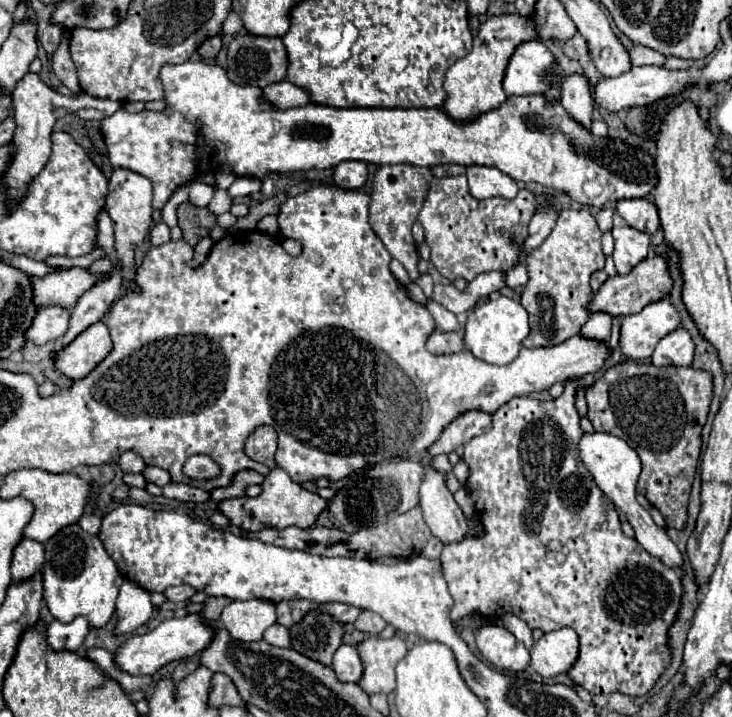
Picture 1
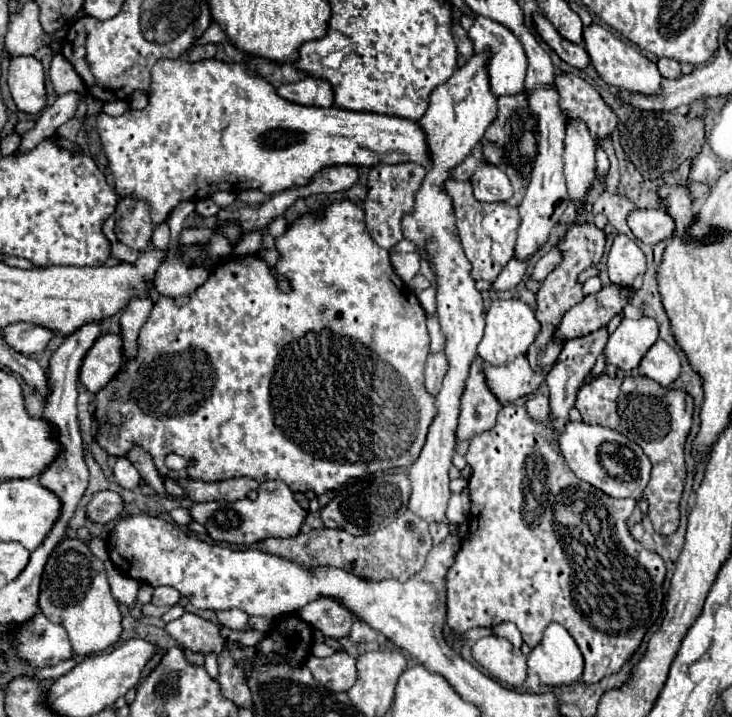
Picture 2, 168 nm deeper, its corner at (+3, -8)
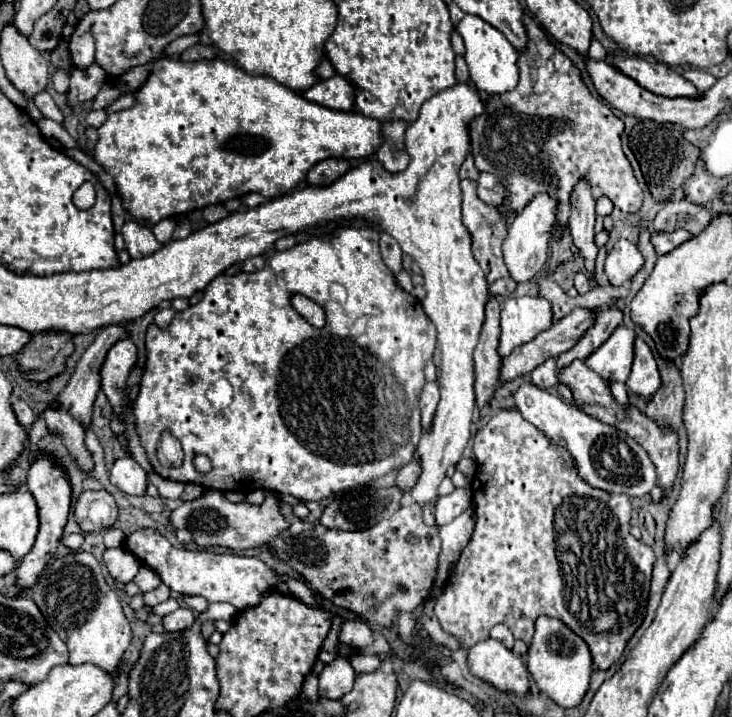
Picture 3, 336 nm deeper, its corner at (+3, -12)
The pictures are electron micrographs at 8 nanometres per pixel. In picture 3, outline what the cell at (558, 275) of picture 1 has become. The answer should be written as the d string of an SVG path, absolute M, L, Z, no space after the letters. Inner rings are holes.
M549 358L541 366L537 366L531 372L531 382L535 386L539 386L539 388L551 388L551 386L555 386L559 382L557 380L557 372L555 372L555 360Z

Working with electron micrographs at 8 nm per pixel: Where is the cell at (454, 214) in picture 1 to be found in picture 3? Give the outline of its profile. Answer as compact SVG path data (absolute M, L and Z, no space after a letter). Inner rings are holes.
M461 180L461 190L463 190L463 224L471 234L471 250L473 250L475 260L483 268L489 284L499 278L509 278L509 270L505 268L503 248L501 248L501 244L505 242L505 232L507 232L507 218L497 208L481 202L477 198L473 180Z

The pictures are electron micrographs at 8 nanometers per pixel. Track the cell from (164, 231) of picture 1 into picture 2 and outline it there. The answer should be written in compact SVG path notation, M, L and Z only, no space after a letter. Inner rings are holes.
M163 222L163 224L157 224L155 226L155 232L153 232L153 238L151 238L151 242L153 242L153 246L155 248L167 248L169 246L169 226L167 226L167 222Z

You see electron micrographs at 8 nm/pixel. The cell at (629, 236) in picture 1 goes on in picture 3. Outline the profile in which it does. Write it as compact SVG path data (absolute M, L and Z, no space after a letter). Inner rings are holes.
M617 240L605 260L605 274L613 286L623 286L643 266L643 256L629 240Z

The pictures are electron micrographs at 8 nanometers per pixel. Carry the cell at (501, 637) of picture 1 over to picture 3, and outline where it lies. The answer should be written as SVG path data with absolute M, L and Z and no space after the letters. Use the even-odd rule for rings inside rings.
M483 640L469 650L467 658L471 674L483 678L503 692L527 694L529 690L529 672L523 666L521 658L507 650L499 640Z

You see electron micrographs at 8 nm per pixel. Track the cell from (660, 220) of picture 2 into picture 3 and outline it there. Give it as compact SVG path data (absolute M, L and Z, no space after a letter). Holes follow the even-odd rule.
M677 230L677 232L657 232L657 234L651 236L651 244L653 244L653 248L655 248L657 254L665 254L665 252L671 252L681 242L685 242L687 238L691 238L691 234L685 232L685 230Z

